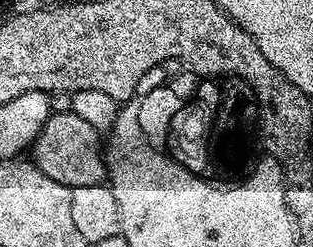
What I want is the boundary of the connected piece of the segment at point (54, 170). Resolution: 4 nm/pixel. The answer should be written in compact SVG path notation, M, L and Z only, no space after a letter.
M71 111L50 112L37 140L31 146L32 164L57 183L63 183L70 189L100 185L107 177L107 157L105 161L101 154L101 137L102 134L95 127L91 127L91 123L79 119L79 115Z

